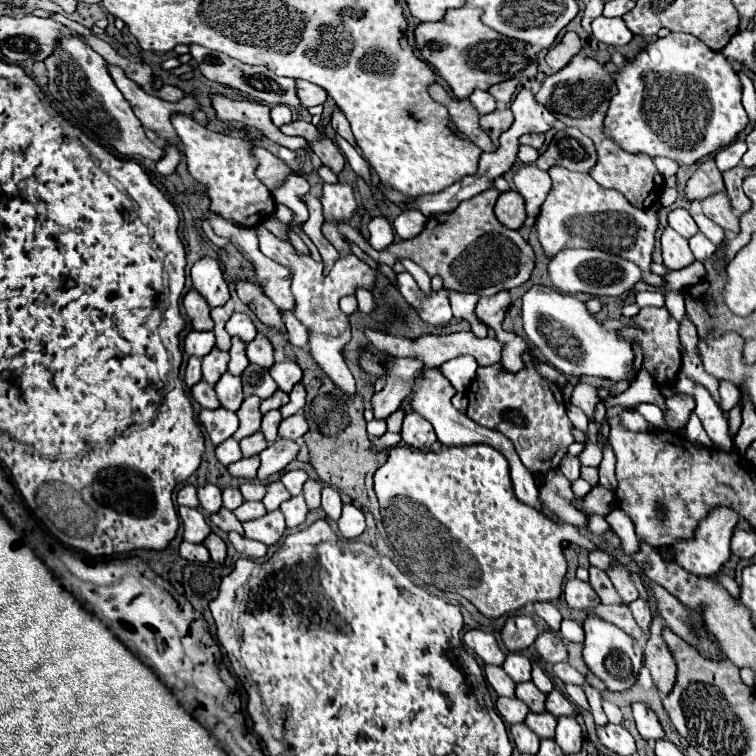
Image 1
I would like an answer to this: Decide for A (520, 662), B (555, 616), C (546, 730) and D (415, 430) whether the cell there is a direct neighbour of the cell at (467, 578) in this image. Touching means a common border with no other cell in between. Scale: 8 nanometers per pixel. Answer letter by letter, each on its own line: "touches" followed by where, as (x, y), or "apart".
A: apart
B: touches (544, 601)
C: apart
D: touches (417, 448)

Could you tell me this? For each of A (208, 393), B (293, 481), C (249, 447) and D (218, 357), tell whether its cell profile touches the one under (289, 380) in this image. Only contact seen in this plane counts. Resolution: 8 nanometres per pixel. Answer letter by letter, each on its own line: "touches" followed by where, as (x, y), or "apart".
A: apart
B: apart
C: apart
D: apart

